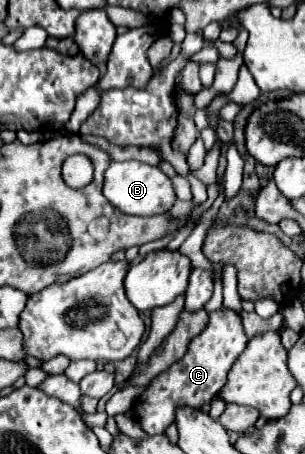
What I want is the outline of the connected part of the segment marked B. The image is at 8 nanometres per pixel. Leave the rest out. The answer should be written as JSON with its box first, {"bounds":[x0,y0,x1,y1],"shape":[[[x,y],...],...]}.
{"bounds":[102,161,176,215],"shape":[[[112,161],[104,175],[102,193],[114,207],[128,215],[160,215],[166,213],[176,201],[170,179],[158,167],[140,161]]]}

